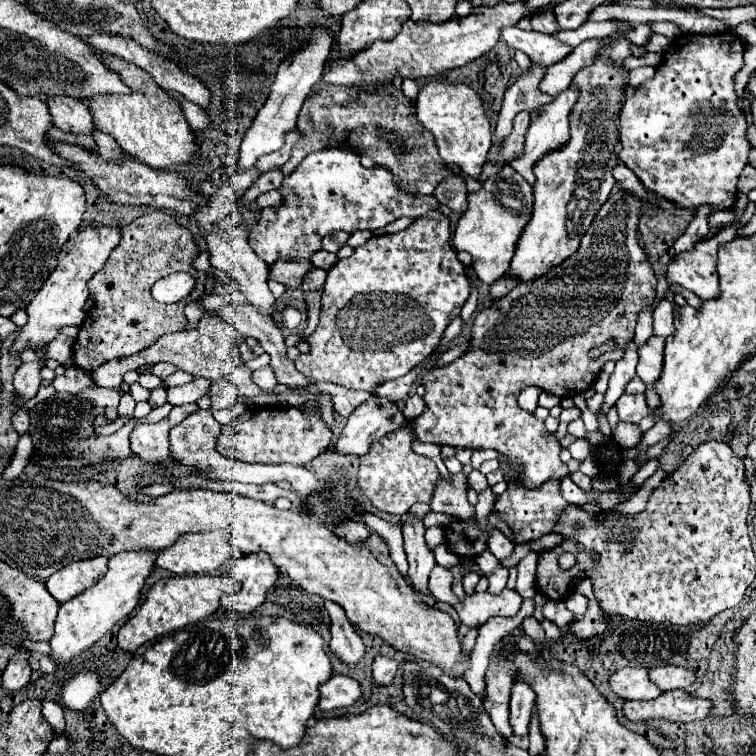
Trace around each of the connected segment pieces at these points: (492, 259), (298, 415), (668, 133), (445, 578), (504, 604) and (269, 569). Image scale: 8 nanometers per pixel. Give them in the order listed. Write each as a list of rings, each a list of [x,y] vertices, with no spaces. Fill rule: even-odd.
[[[505,166],[499,174],[491,176],[481,190],[471,192],[467,200],[469,206],[457,222],[453,246],[455,250],[465,250],[473,256],[473,270],[479,280],[493,284],[509,270],[517,236],[521,236],[521,226],[529,222],[533,208],[533,188],[511,166]]]
[[[287,404],[259,406],[247,410],[237,418],[233,426],[225,426],[217,440],[217,452],[227,458],[241,462],[259,462],[259,464],[299,464],[305,466],[317,458],[325,448],[331,446],[331,430],[319,416],[319,412],[307,412]]]
[[[721,32],[715,36],[683,34],[669,44],[655,76],[645,80],[633,96],[625,98],[617,126],[621,142],[617,160],[625,164],[649,192],[693,210],[703,204],[709,204],[715,210],[733,208],[737,200],[737,180],[751,150],[751,144],[745,138],[745,116],[735,94],[735,74],[743,68],[743,52],[745,44],[735,32]],[[707,62],[715,62],[715,72]],[[705,118],[713,120],[715,128],[703,128],[707,126]]]
[[[436,564],[433,572],[431,572],[431,576],[429,576],[429,590],[435,594],[437,600],[449,602],[449,604],[455,606],[457,598],[455,598],[453,590],[451,590],[452,583],[453,576],[451,571]]]
[[[505,588],[499,596],[493,596],[489,592],[485,594],[473,594],[467,596],[465,602],[459,606],[459,618],[469,628],[483,626],[493,616],[515,616],[521,608],[523,598],[519,592]]]
[[[265,552],[249,554],[235,560],[231,574],[241,584],[241,592],[225,594],[221,598],[221,604],[233,612],[251,612],[261,606],[269,588],[277,580],[277,568],[271,564]]]

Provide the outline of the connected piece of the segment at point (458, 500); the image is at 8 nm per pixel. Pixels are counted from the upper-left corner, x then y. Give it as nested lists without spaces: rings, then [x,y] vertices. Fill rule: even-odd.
[[[461,472],[449,474],[449,478],[439,476],[429,506],[435,512],[451,514],[455,518],[459,516],[459,518],[467,520],[469,516],[473,516],[475,508],[467,502],[467,478],[465,478],[465,474],[461,474]]]

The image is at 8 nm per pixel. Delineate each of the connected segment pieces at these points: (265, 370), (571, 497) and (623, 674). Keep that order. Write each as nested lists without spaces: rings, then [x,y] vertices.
[[[271,366],[259,368],[251,372],[251,380],[261,388],[261,390],[273,390],[277,386],[277,381]]]
[[[567,476],[561,478],[561,492],[563,492],[563,498],[565,498],[569,504],[581,506],[581,504],[585,504],[585,502],[591,502],[591,494],[579,490]]]
[[[621,668],[609,678],[609,684],[623,700],[653,700],[663,690],[649,680],[647,668]]]

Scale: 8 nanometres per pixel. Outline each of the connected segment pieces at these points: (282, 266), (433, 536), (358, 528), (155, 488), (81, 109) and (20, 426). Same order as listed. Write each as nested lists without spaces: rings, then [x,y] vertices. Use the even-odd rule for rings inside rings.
[[[277,260],[277,264],[273,266],[273,272],[271,272],[271,280],[277,280],[289,288],[295,288],[295,290],[301,290],[301,282],[303,282],[303,268],[305,268],[305,274],[313,268],[311,260]]]
[[[433,526],[433,528],[427,528],[425,532],[425,542],[429,546],[429,550],[437,548],[439,544],[445,544],[445,530],[441,526]]]
[[[353,522],[353,524],[339,524],[337,528],[333,528],[333,532],[343,538],[347,544],[351,546],[361,546],[367,542],[369,538],[369,530],[363,522]]]
[[[162,482],[160,484],[153,484],[149,485],[147,487],[141,488],[141,490],[138,490],[136,492],[136,495],[139,493],[144,493],[149,495],[152,498],[156,498],[157,496],[165,495],[173,490],[170,483]]]
[[[47,96],[47,106],[53,124],[63,132],[75,132],[75,134],[93,132],[95,128],[93,116],[81,100],[75,100],[71,96]]]
[[[17,410],[15,416],[13,416],[13,426],[19,434],[25,434],[27,428],[29,428],[29,414],[23,412],[23,410]]]

